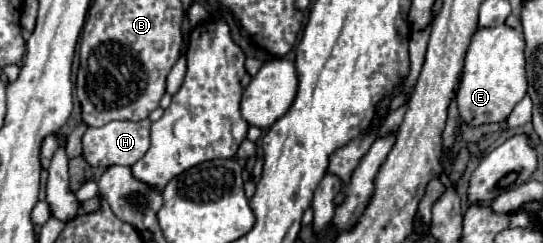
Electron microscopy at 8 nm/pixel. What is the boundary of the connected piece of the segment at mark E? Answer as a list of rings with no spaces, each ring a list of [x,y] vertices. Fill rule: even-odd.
[[[506,24],[496,28],[480,28],[468,46],[462,84],[456,96],[460,118],[468,126],[498,124],[506,120],[512,108],[526,94],[526,72],[524,72],[524,36],[520,30],[508,28]]]

